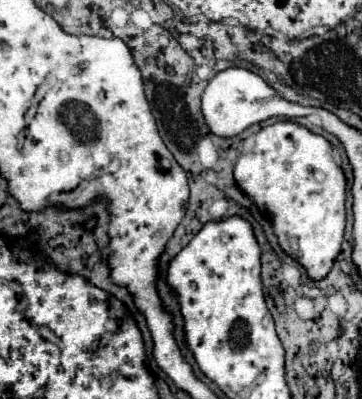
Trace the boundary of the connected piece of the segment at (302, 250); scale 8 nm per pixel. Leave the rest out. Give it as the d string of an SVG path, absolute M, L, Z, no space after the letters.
M280 120L256 136L254 152L240 156L234 178L256 206L270 214L282 250L296 258L312 280L322 280L344 240L346 174L332 156L332 144L298 122Z

